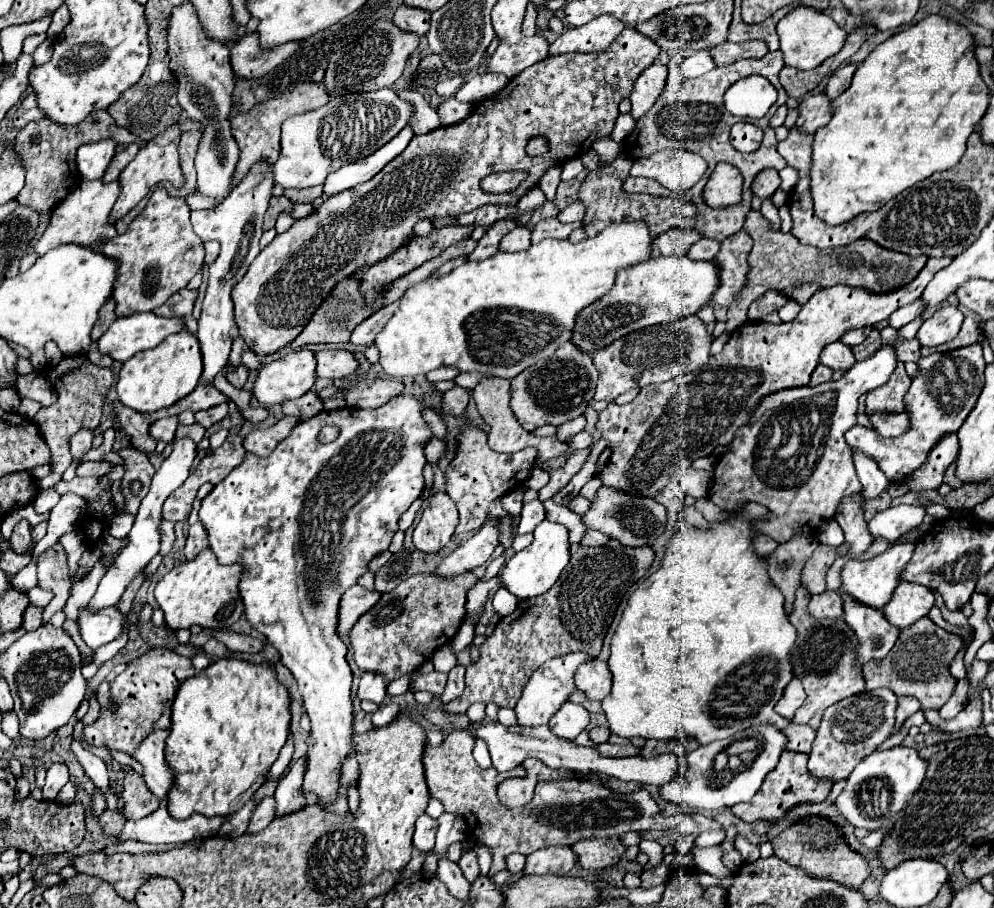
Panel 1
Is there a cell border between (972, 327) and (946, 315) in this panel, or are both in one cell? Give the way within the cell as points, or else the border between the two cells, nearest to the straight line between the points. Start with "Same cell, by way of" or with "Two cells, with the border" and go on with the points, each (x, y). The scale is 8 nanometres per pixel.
Two cells, with the border (922, 347), (940, 346), (953, 340), (961, 331), (964, 318)

